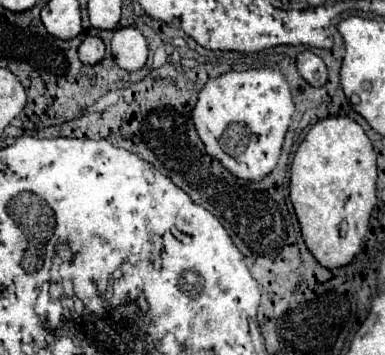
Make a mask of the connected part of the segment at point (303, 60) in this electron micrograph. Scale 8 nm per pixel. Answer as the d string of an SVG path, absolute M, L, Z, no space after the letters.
M310 50L300 52L298 58L296 58L296 66L298 66L298 72L302 74L302 78L308 84L324 86L324 82L326 82L326 64L314 52L310 52Z

